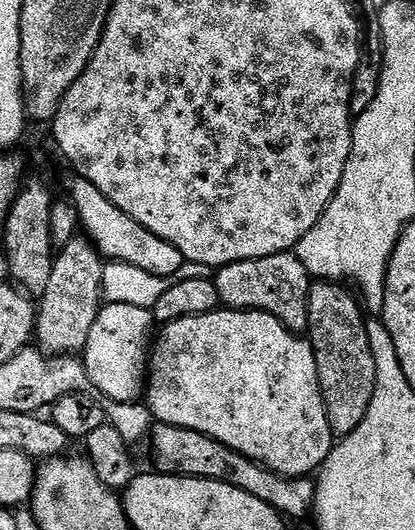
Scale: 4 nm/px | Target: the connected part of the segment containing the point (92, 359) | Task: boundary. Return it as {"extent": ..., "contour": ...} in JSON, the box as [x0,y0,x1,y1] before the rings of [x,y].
{"extent":[81,303,155,403],"contour":[[[106,303],[88,331],[87,342],[81,352],[81,361],[87,370],[90,385],[101,392],[106,399],[121,403],[134,403],[140,399],[145,388],[148,373],[148,353],[151,348],[155,321],[148,308],[128,305],[127,303]]]}

